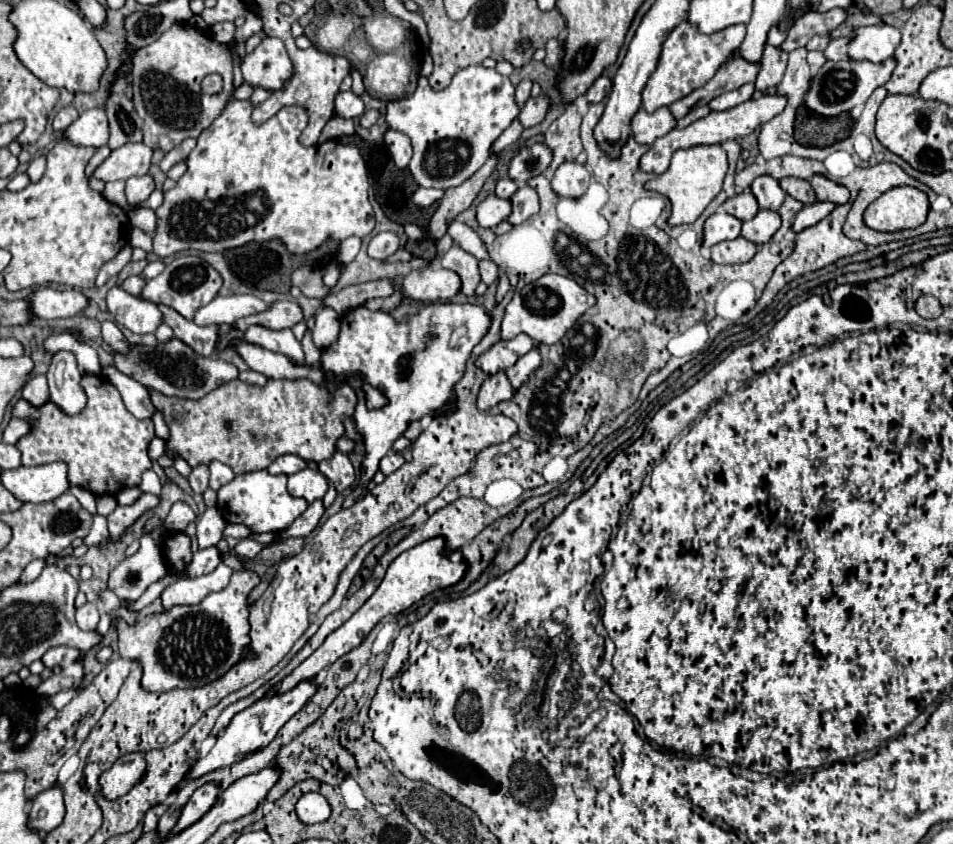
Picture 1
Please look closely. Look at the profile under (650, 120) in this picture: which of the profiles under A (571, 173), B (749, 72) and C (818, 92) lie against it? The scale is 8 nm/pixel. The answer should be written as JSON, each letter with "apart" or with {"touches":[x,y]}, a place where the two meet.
{"A":"apart","B":{"touches":[672,113]},"C":"apart"}

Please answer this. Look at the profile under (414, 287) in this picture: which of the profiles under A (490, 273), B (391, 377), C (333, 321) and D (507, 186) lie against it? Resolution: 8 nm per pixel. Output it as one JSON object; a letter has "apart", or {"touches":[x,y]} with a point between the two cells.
{"A":"apart","B":{"touches":[431,302]},"C":"apart","D":"apart"}

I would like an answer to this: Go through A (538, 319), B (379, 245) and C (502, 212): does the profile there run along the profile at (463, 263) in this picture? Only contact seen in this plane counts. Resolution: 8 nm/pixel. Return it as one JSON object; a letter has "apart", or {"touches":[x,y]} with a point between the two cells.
{"A":"apart","B":"apart","C":"apart"}

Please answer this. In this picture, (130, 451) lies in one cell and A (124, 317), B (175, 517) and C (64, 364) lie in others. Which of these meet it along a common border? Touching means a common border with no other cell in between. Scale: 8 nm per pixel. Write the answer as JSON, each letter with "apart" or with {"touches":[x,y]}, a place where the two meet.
{"A":"apart","B":"apart","C":{"touches":[64,409]}}

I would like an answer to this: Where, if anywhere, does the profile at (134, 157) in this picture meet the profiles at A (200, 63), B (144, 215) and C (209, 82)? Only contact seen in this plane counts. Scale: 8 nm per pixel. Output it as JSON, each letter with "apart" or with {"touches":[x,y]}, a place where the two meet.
{"A":{"touches":[147,145]},"B":"apart","C":"apart"}

